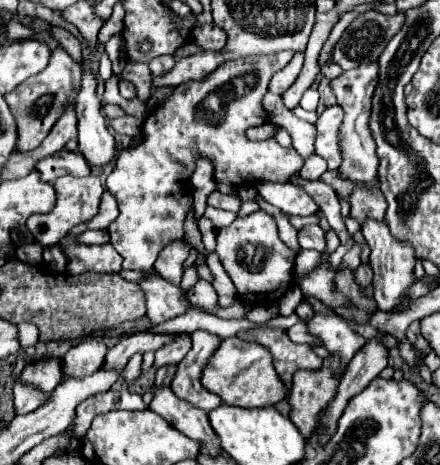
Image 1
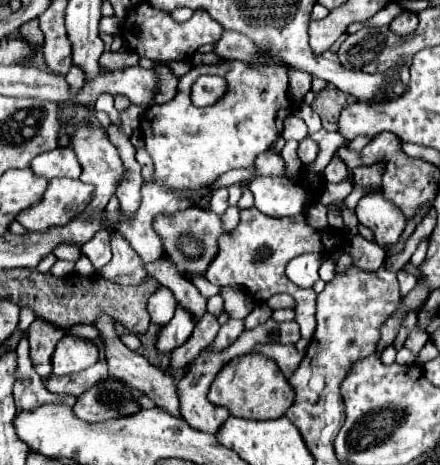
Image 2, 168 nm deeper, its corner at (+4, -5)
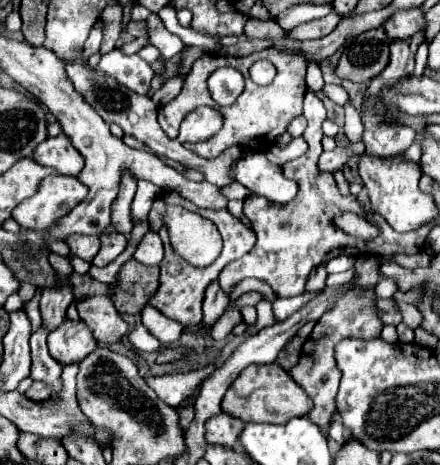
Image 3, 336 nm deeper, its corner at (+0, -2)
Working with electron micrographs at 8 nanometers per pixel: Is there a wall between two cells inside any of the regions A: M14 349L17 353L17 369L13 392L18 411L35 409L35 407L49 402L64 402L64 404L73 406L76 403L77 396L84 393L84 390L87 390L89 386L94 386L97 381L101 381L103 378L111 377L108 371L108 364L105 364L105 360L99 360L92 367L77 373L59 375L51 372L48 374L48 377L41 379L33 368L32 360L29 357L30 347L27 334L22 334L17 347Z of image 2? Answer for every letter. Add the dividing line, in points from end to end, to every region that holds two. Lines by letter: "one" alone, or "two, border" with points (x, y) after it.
A: two, border (42, 379), (40, 382), (49, 392), (76, 396)

